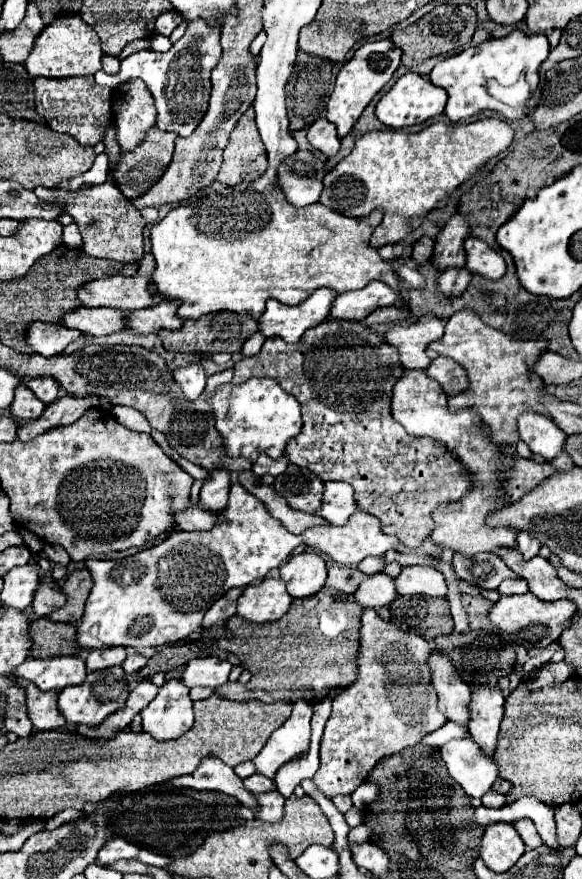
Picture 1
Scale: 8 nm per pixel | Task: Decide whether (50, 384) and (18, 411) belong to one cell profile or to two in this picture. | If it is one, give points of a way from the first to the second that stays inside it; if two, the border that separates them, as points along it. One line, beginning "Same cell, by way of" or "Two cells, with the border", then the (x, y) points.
Two cells, with the border (26, 381), (27, 387), (43, 403), (45, 403), (46, 406)

